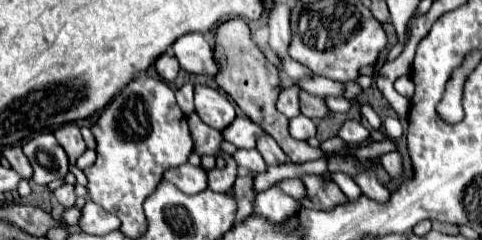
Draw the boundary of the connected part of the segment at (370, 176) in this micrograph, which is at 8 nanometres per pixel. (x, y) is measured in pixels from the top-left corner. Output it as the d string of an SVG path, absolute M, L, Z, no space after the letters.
M367 165L365 167L365 171L361 171L361 173L357 173L355 177L353 177L353 181L361 187L361 191L367 195L367 197L373 197L375 201L379 201L379 203L385 203L387 199L389 199L389 189L387 187L383 187L381 183L379 183L379 179L377 179L377 175L371 171L371 167Z

